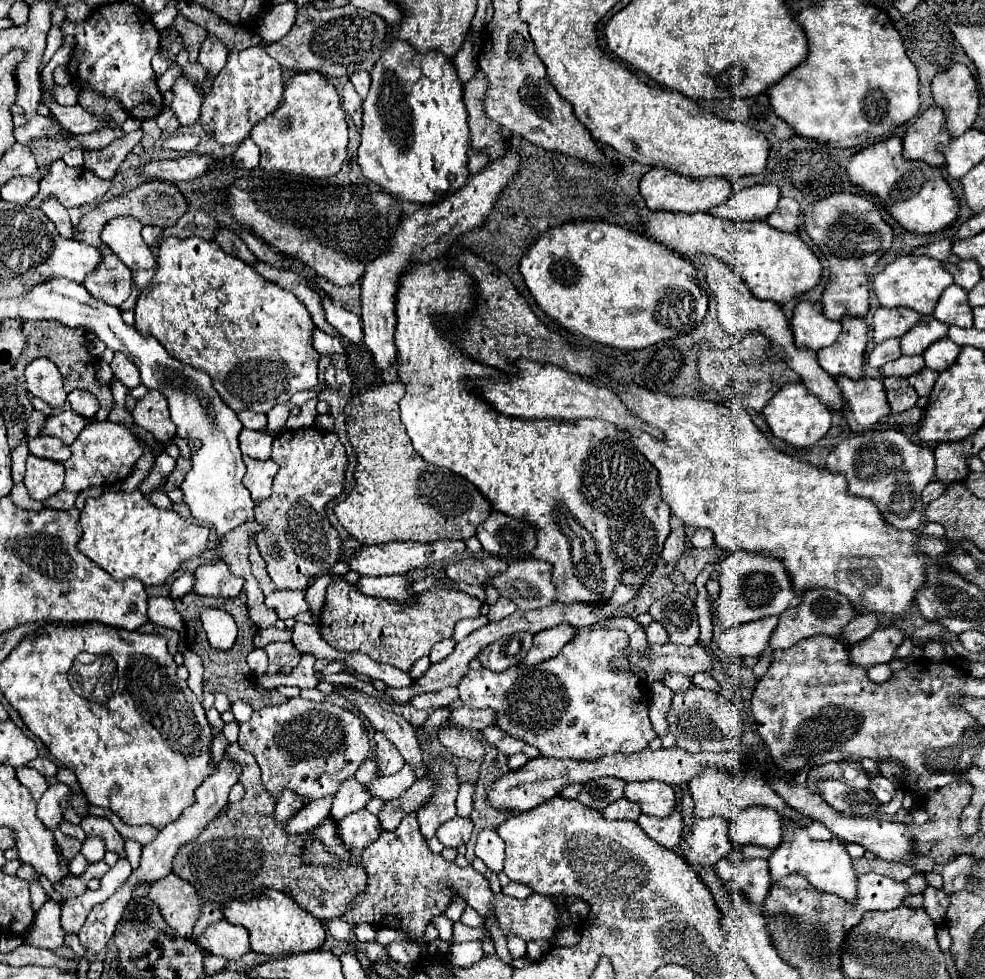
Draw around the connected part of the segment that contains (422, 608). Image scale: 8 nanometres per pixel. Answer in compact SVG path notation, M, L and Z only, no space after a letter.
M334 576L326 588L326 604L320 614L320 634L336 650L364 652L366 656L370 656L372 660L376 660L380 664L392 664L396 668L402 668L404 672L410 672L414 662L420 660L422 656L428 656L430 648L436 642L440 642L444 638L452 638L454 626L458 620L480 616L480 608L482 608L482 602L478 598L474 598L466 592L460 592L460 590L446 590L446 588L432 588L432 590L424 592L420 596L418 606L402 606L402 604L394 604L390 600L366 596L354 584L346 582L342 576Z

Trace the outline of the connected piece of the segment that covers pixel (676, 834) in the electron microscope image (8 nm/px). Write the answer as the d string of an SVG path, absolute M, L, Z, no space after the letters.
M674 787L675 806L668 818L652 818L652 816L640 816L638 824L640 828L658 844L662 844L668 850L680 848L680 830L682 830L682 813L679 809L681 799L680 787Z

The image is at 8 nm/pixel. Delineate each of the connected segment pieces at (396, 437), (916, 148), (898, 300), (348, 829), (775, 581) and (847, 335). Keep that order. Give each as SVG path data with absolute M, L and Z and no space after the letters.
M346 406L346 426L358 456L356 488L354 494L334 506L334 512L356 540L362 544L388 544L398 540L468 540L476 536L478 524L492 512L490 500L466 478L424 462L414 450L400 414L366 414L366 410Z
M938 106L924 110L904 134L904 158L924 160L930 166L944 166L944 154L940 146L950 142L950 132L946 128L944 112Z
M900 256L890 262L876 278L874 278L874 294L884 308L912 308L922 316L932 314L938 302L938 296L952 284L952 274L948 274L938 260L930 256Z
M358 810L344 816L338 822L338 836L340 840L352 850L352 860L362 866L362 852L376 836L380 836L378 818L372 816L368 810Z
M730 552L724 556L724 560L720 562L720 594L714 600L714 616L718 620L720 628L732 628L744 622L752 622L752 620L760 620L764 616L778 616L782 614L786 608L794 608L800 604L802 596L796 596L794 588L792 588L792 580L790 576L786 576L786 568L782 562L774 562L772 556L756 556L754 552Z
M844 316L842 332L836 338L836 344L822 348L818 352L818 364L830 376L850 376L852 380L860 380L864 376L864 348L868 344L868 326L864 318Z

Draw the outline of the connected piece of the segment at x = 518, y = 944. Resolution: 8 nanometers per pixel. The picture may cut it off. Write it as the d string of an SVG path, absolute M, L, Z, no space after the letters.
M509 936L507 938L507 945L508 950L510 950L510 954L512 954L512 958L514 958L514 960L516 960L516 958L526 956L526 942L524 942L522 938Z

